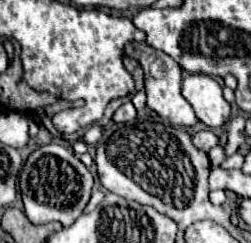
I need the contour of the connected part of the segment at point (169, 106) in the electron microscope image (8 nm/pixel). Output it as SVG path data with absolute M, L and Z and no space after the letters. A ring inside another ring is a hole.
M131 43L127 47L127 53L131 57L135 57L141 63L143 71L145 71L147 107L151 107L161 119L167 119L167 121L171 121L177 127L193 127L197 123L197 117L195 117L191 105L187 105L187 99L181 95L183 69L179 67L179 63L173 61L167 53L163 53L159 49L153 49L153 47L145 45L145 43Z

